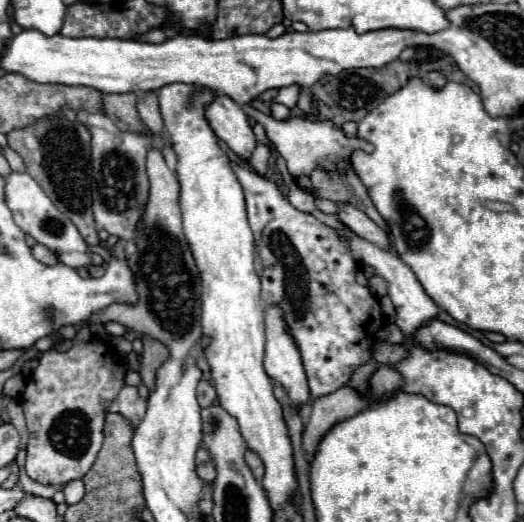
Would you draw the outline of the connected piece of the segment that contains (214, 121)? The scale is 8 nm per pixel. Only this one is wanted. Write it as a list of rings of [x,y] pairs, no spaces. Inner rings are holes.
[[[213,97],[213,101],[205,107],[205,119],[213,133],[223,139],[239,157],[251,157],[257,139],[247,121],[247,115],[231,97]]]

